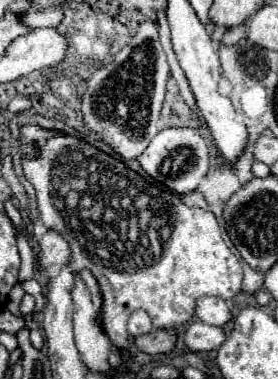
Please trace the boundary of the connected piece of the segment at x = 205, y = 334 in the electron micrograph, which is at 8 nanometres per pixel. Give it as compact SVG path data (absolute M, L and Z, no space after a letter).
M193 321L185 331L185 345L191 351L217 350L223 341L225 341L225 335L221 327L205 325L201 321Z

